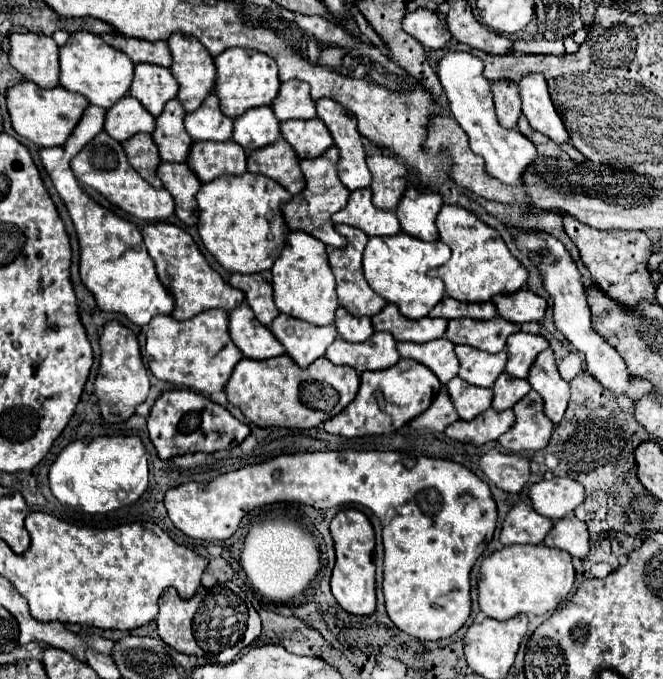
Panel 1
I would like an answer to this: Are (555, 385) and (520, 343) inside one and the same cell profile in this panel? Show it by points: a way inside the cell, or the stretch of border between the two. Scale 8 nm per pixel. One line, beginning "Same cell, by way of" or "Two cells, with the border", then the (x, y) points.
Two cells, with the border (527, 379), (535, 358), (543, 350), (550, 347)

